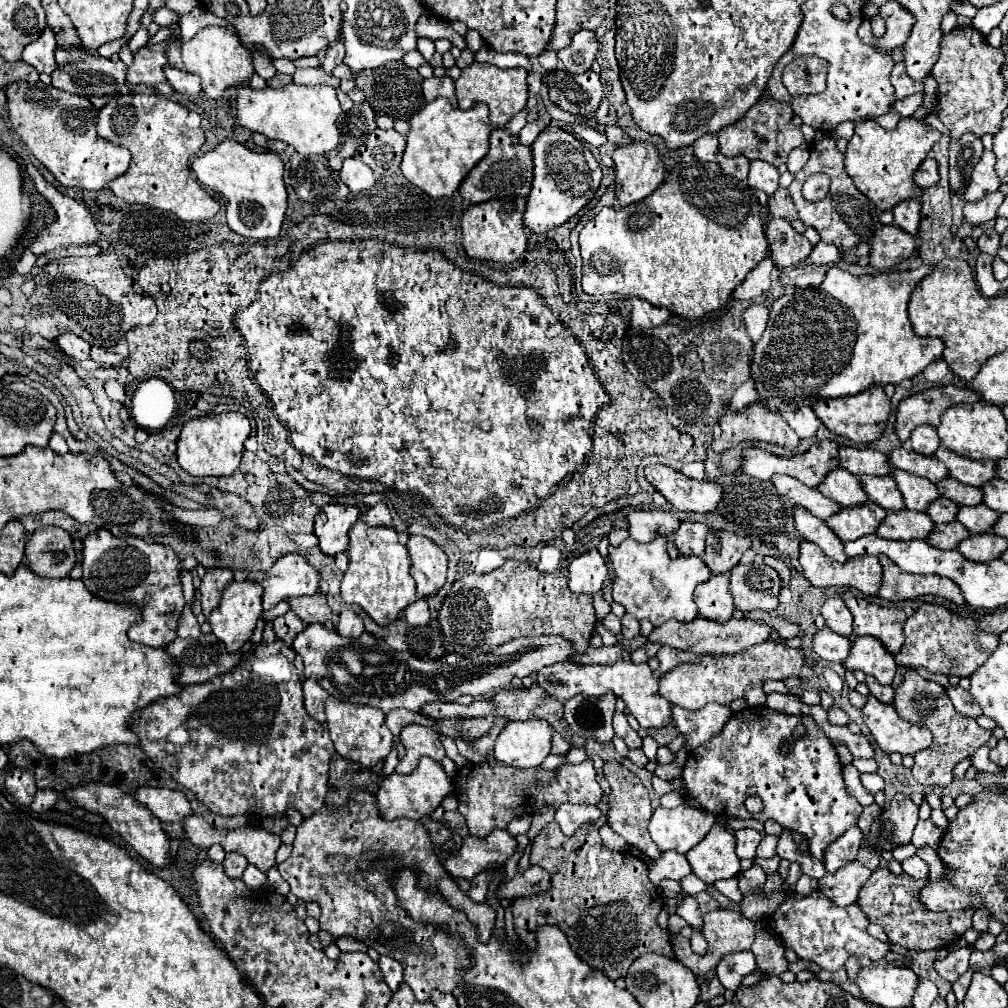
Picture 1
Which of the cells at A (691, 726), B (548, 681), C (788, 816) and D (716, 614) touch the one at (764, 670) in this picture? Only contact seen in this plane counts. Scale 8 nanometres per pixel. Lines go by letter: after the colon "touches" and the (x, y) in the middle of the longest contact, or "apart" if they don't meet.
A: touches (701, 708)
B: touches (661, 694)
C: touches (756, 706)
D: apart

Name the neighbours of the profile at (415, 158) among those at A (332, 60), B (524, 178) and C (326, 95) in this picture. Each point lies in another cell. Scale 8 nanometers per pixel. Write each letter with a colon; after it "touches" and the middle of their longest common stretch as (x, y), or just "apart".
A: apart
B: touches (479, 160)
C: apart

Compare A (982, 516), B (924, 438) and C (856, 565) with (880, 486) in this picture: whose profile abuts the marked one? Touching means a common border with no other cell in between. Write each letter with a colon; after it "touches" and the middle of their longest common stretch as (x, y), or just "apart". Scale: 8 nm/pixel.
A: apart
B: apart
C: apart

